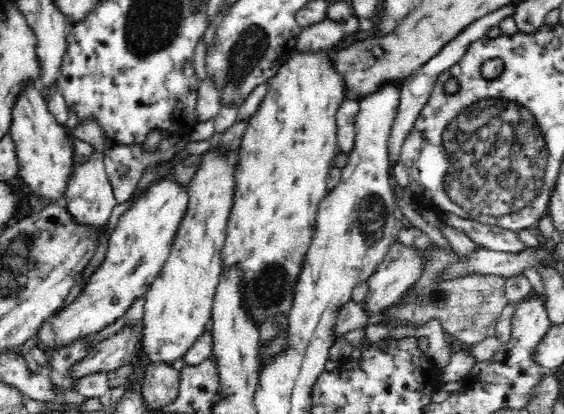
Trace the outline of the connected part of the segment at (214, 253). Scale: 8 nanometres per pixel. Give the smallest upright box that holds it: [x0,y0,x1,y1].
[140,148,237,367]

